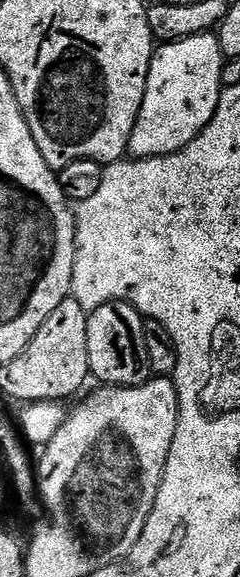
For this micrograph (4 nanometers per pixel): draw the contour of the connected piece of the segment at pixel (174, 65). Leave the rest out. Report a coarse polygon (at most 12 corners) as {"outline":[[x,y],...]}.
{"outline":[[217,34],[157,48],[129,154],[164,157],[212,121]]}

